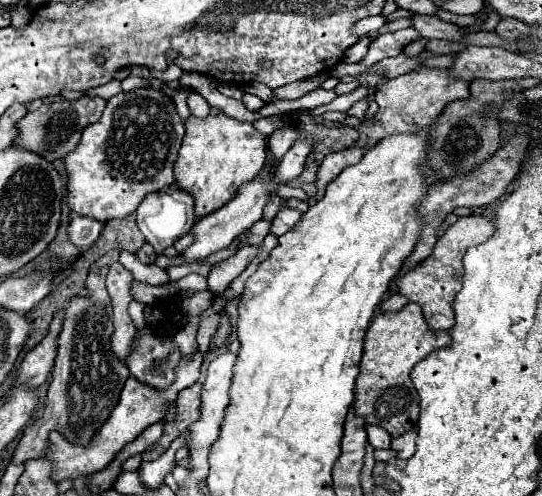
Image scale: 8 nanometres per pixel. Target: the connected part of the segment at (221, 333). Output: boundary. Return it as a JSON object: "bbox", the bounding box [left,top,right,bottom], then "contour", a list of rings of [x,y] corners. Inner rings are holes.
{"bbox":[209,311,233,351],"contour":[[[221,311],[221,317],[219,317],[219,327],[217,327],[215,335],[211,337],[211,345],[209,345],[209,351],[213,351],[213,349],[217,349],[217,347],[225,345],[225,343],[227,343],[227,339],[229,339],[229,335],[231,335],[231,331],[233,331],[233,327],[231,327],[229,315],[227,315],[225,311]]]}

